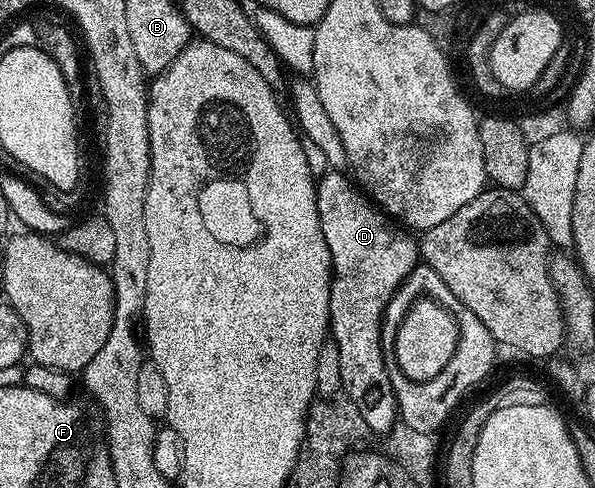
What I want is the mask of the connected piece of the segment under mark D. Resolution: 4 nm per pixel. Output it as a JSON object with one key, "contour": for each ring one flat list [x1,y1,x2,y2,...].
{"contour":[[328,171,315,181,319,227,323,227,323,239,327,239,331,266,329,333,339,347,345,383,363,421,371,421,372,409,377,420,389,421,399,412,389,369,385,365,387,350,381,346,381,323,386,303,419,264,419,245,345,176,344,172]]}

